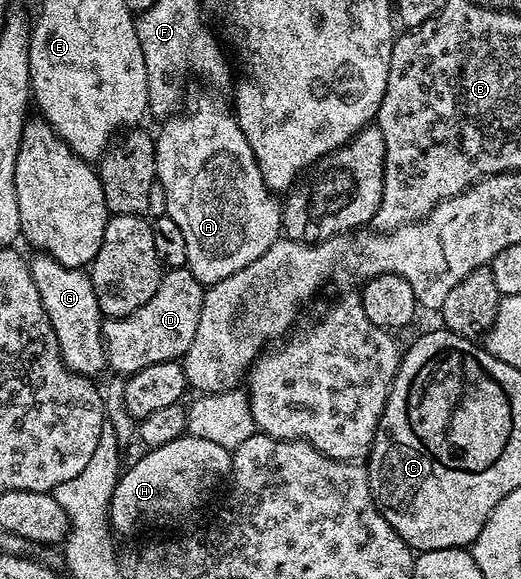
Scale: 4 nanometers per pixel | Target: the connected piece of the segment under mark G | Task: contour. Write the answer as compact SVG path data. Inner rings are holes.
M46 256L31 258L31 279L37 284L41 304L51 321L57 336L63 363L74 374L96 376L107 366L107 352L103 340L104 319L99 313L97 296L93 292L90 277L82 269L62 266L57 260Z

